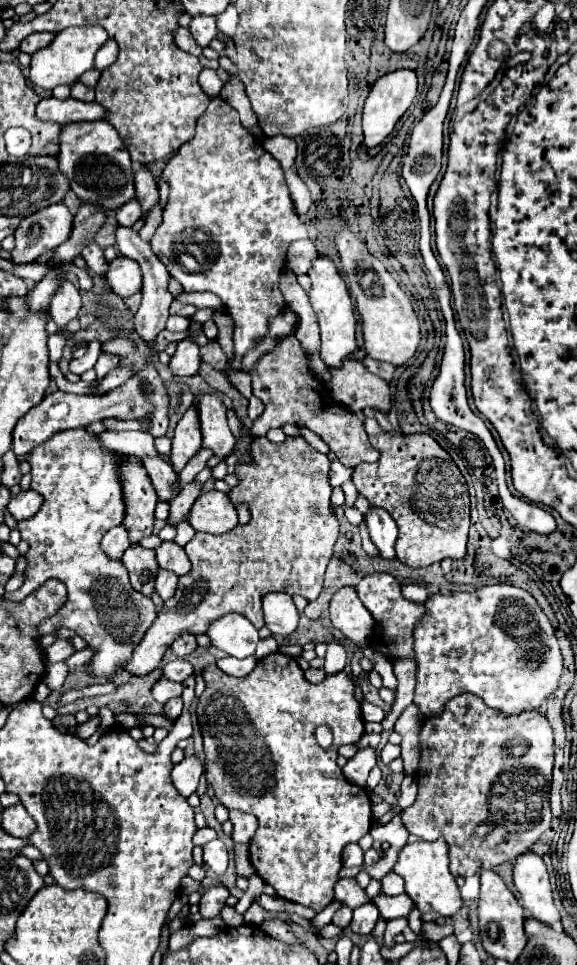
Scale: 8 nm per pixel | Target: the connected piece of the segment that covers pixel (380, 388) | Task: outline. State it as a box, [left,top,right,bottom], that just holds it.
[326,359,392,413]

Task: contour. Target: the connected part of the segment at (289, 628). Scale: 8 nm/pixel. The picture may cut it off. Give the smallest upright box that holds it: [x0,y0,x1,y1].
[264,593,298,637]

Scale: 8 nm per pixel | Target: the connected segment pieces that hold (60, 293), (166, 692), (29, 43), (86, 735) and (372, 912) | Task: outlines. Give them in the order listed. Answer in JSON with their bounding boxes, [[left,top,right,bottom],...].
[[50,279,82,327],[152,677,182,703],[20,33,56,55],[76,719,98,741],[350,903,378,935]]

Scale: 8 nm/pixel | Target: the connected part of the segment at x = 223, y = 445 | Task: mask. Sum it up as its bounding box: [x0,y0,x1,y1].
[196,395,236,457]

